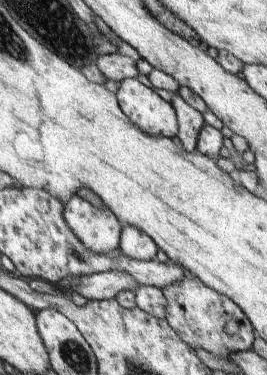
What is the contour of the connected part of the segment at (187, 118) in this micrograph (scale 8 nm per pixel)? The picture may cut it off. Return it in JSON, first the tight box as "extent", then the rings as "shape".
{"extent":[171,93,205,154],"shape":[[[178,93],[174,94],[171,106],[176,112],[178,122],[177,137],[182,143],[182,148],[188,153],[194,154],[194,152],[197,152],[197,140],[200,130],[202,126],[205,126],[202,113],[192,108],[192,106],[188,106],[188,104],[178,96]]]}

